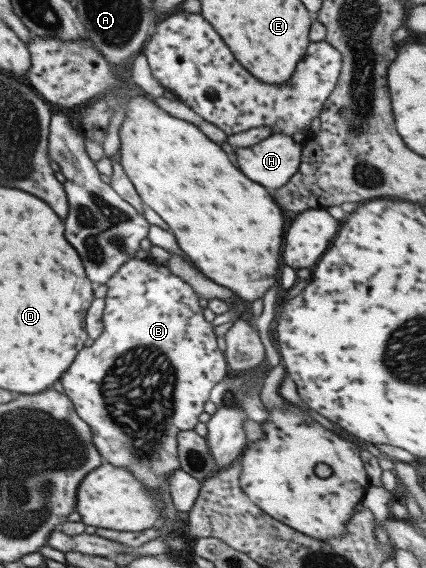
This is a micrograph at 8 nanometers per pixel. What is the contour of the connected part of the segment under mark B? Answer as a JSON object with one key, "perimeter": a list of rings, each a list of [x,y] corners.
{"perimeter":[[[129,259],[107,279],[107,283],[104,285],[107,288],[107,293],[102,298],[105,307],[103,309],[103,317],[101,317],[101,335],[89,347],[81,349],[75,355],[73,363],[63,371],[63,375],[60,375],[59,382],[61,383],[63,394],[71,400],[76,414],[85,423],[89,423],[91,435],[93,435],[93,445],[97,447],[101,457],[107,463],[115,465],[115,467],[127,467],[129,471],[133,471],[133,477],[138,479],[146,487],[146,490],[150,491],[150,494],[154,495],[160,509],[160,519],[163,521],[166,519],[166,516],[164,515],[161,491],[157,487],[163,487],[163,483],[166,486],[166,477],[170,476],[171,472],[180,469],[175,439],[177,431],[193,430],[193,427],[197,425],[197,416],[203,413],[203,403],[208,400],[211,389],[226,378],[227,364],[224,353],[215,344],[216,335],[213,333],[213,327],[203,318],[202,309],[197,302],[198,296],[193,293],[193,289],[187,283],[183,283],[181,279],[171,275],[165,266],[162,267],[148,259]]]}

